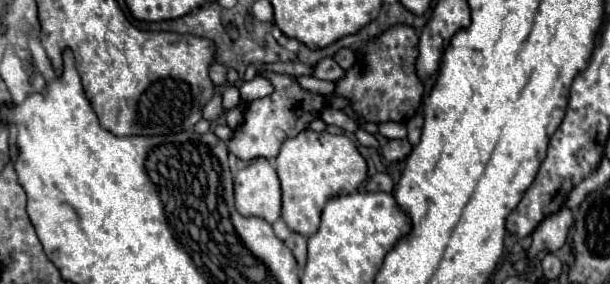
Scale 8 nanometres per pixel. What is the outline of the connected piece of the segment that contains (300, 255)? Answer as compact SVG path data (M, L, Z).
M293 232L293 234L285 240L285 246L293 252L293 256L295 256L295 260L297 260L297 266L303 268L303 266L305 266L305 260L307 260L307 240L305 240L305 236Z

